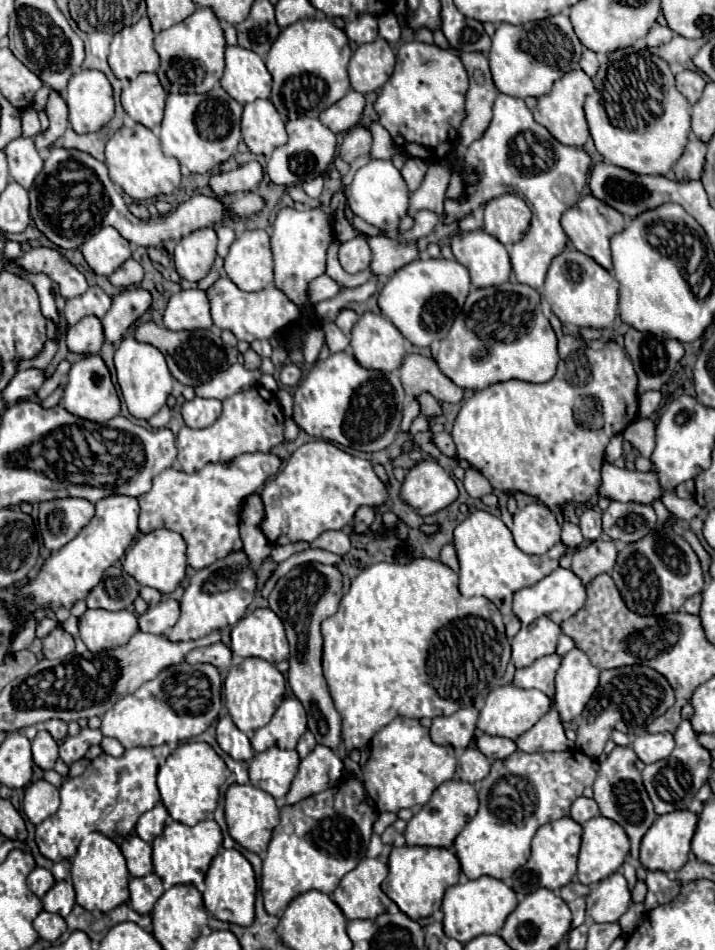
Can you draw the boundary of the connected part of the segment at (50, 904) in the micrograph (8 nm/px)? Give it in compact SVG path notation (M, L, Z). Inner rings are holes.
M69 880L55 882L53 888L43 898L45 910L61 914L63 918L69 914L69 910L73 908L73 904L75 904L75 890L73 890L73 886L71 886Z

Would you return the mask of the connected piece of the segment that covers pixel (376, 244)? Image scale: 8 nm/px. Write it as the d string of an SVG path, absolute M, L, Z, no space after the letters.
M367 236L371 246L371 266L369 270L375 276L391 276L405 264L419 258L419 246L417 240L403 240L397 242L389 236Z

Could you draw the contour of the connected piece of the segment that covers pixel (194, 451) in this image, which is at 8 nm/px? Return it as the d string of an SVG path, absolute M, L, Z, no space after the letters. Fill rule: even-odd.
M253 386L251 390L225 398L223 412L213 426L203 430L183 426L177 434L177 460L185 472L193 472L201 470L201 466L205 466L207 462L229 462L243 452L269 452L275 444L283 442L283 430L285 416L281 414L281 404L277 402L275 394L265 390L263 386Z

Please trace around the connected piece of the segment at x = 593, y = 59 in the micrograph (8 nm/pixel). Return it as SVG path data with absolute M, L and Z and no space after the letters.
M585 50L585 54L581 56L581 68L587 76L595 76L597 68L599 68L599 62L597 62L597 54L591 52L591 50Z

